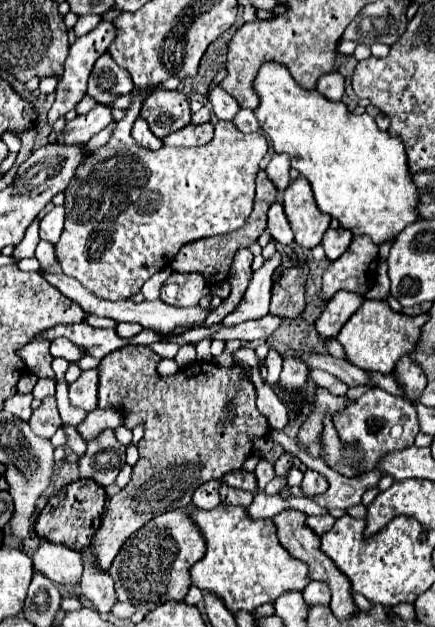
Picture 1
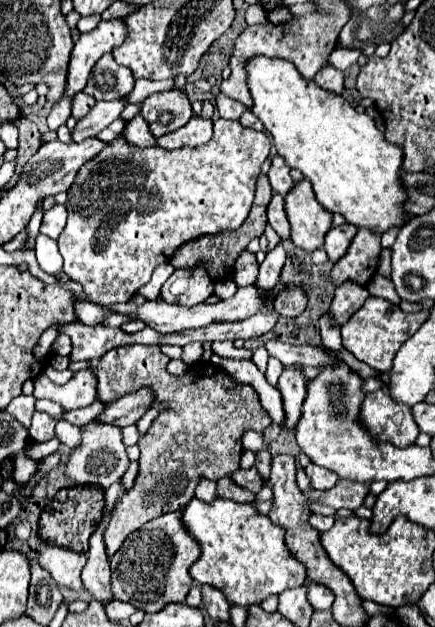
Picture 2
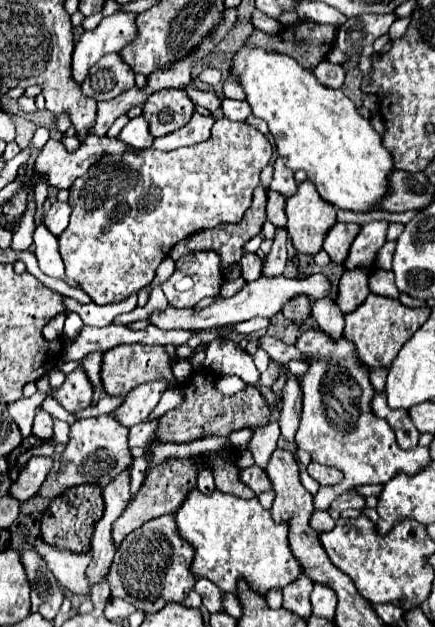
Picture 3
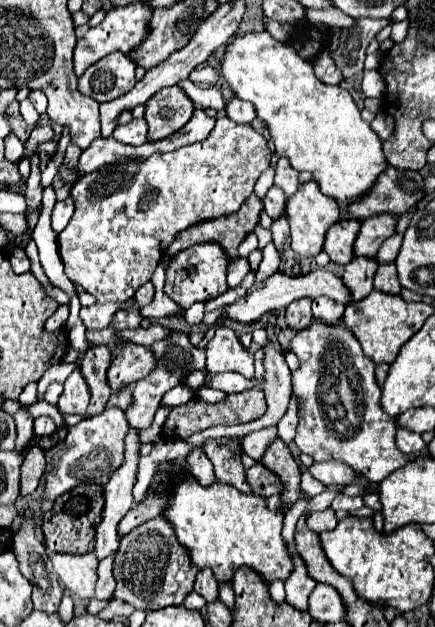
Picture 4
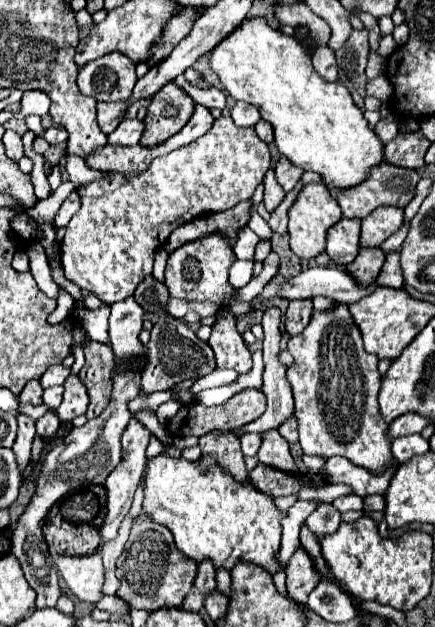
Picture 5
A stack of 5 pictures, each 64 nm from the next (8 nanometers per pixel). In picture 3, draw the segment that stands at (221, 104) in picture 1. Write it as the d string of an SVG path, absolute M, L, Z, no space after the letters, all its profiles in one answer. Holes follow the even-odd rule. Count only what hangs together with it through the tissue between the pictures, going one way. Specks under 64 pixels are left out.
M224 98L222 100L222 112L228 120L244 122L252 114L252 108L248 108L246 100L228 100L228 98Z

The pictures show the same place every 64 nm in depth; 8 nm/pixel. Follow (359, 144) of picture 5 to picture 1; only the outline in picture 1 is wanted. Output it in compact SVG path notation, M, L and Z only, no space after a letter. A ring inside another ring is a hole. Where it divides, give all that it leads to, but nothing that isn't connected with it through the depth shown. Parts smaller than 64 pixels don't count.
M280 62L260 66L254 90L260 98L254 114L262 132L272 140L274 150L288 154L292 168L310 180L316 204L324 214L338 218L354 236L368 234L376 244L396 238L404 226L418 220L418 188L410 178L400 138L382 132L372 116L346 110L342 100L332 102L318 90L298 86Z

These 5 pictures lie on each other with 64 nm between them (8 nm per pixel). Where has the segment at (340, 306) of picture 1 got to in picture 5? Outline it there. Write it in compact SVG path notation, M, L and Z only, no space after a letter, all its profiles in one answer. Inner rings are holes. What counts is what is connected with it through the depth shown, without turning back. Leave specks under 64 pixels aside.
M376 246L376 248L362 248L352 264L346 266L346 270L360 282L360 284L370 284L382 270L382 264L386 260L386 252Z

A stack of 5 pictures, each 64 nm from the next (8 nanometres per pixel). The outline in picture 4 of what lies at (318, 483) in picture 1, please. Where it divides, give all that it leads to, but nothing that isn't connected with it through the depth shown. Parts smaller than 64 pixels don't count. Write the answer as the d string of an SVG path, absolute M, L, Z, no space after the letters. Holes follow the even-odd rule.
M336 460L316 462L314 466L310 466L310 474L326 486L330 486L330 484L358 484L366 490L366 494L378 492L378 486L380 486L380 484L368 484L368 480L364 480L364 476L356 476L356 472L352 472L352 468L348 468L348 464L340 464Z

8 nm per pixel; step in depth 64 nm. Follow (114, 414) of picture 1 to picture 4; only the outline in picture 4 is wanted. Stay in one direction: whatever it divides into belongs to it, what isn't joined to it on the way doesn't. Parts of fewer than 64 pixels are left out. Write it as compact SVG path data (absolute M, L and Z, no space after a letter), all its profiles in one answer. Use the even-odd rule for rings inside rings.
M172 330L168 340L156 340L156 344L150 346L152 352L154 352L154 358L156 358L156 366L152 368L152 372L138 380L134 384L134 404L126 410L126 418L128 418L128 424L134 426L134 428L148 428L152 426L152 420L154 420L154 414L156 414L156 408L160 406L160 400L164 396L164 392L168 392L170 388L178 386L182 382L182 372L194 372L194 370L204 370L206 366L206 348L200 348L200 346L194 346L190 342L190 336L182 330Z

